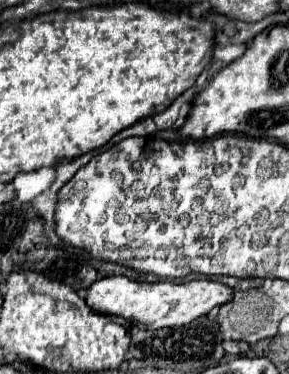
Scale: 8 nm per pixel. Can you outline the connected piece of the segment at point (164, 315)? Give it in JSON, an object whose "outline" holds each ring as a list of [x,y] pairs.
{"outline":[[[108,276],[96,280],[88,294],[86,304],[100,314],[108,316],[122,316],[134,324],[142,324],[146,330],[170,328],[170,326],[184,326],[192,320],[208,314],[214,306],[222,306],[232,298],[232,288],[212,280],[192,280],[186,284],[174,282],[134,282],[126,276]]]}

